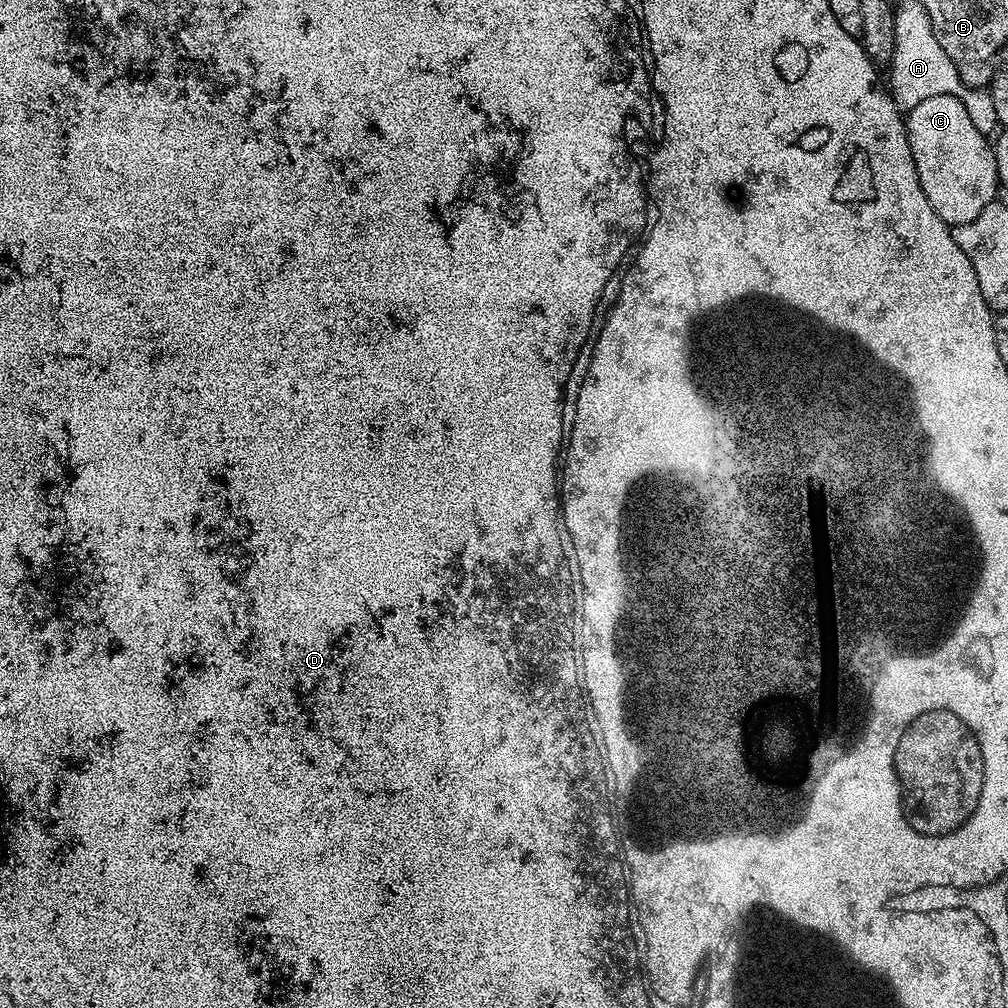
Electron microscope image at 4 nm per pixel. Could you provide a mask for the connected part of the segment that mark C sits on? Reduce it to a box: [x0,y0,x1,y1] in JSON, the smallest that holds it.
[906,94,1001,226]

